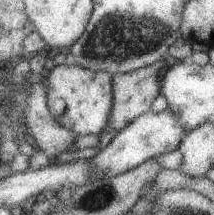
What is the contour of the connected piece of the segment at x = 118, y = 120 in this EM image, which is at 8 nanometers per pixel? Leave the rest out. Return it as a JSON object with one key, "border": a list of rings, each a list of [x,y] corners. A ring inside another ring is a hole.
{"border":[[[160,59],[136,71],[111,75],[112,107],[108,115],[108,125],[102,132],[118,133],[133,119],[151,110],[152,101],[160,93],[158,77],[166,68],[164,65],[164,59]]]}

